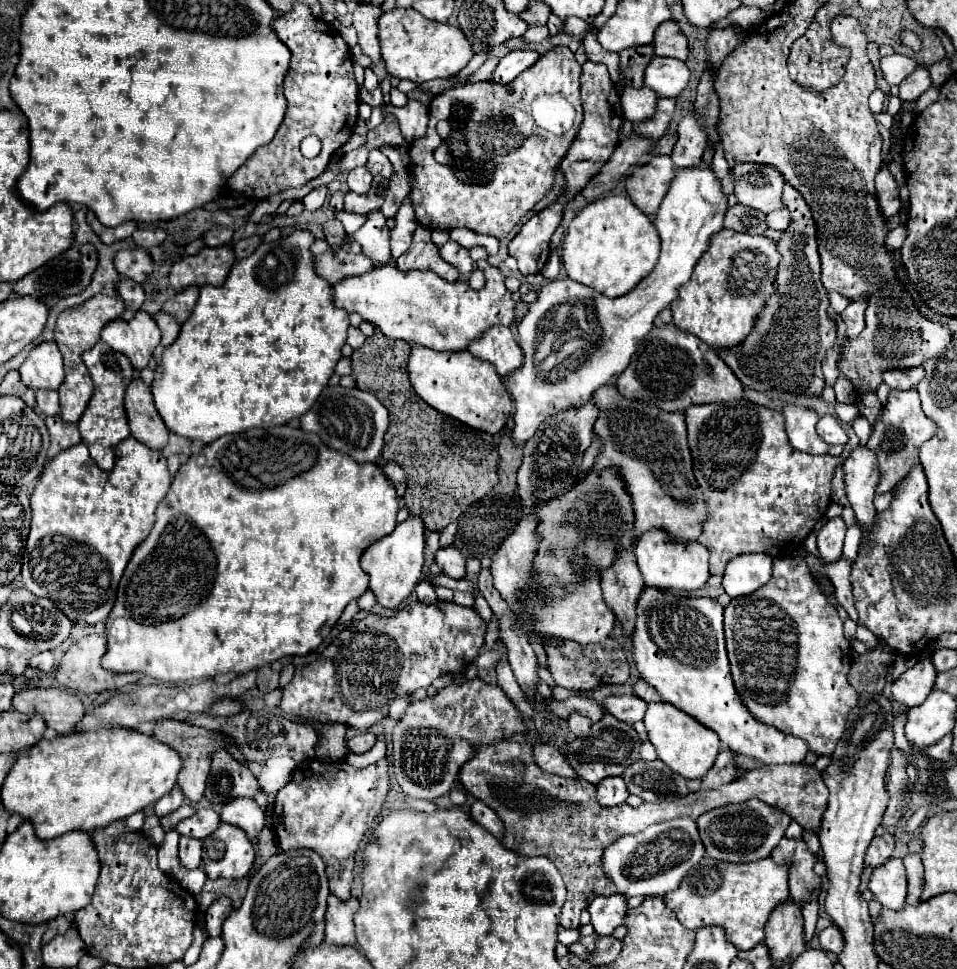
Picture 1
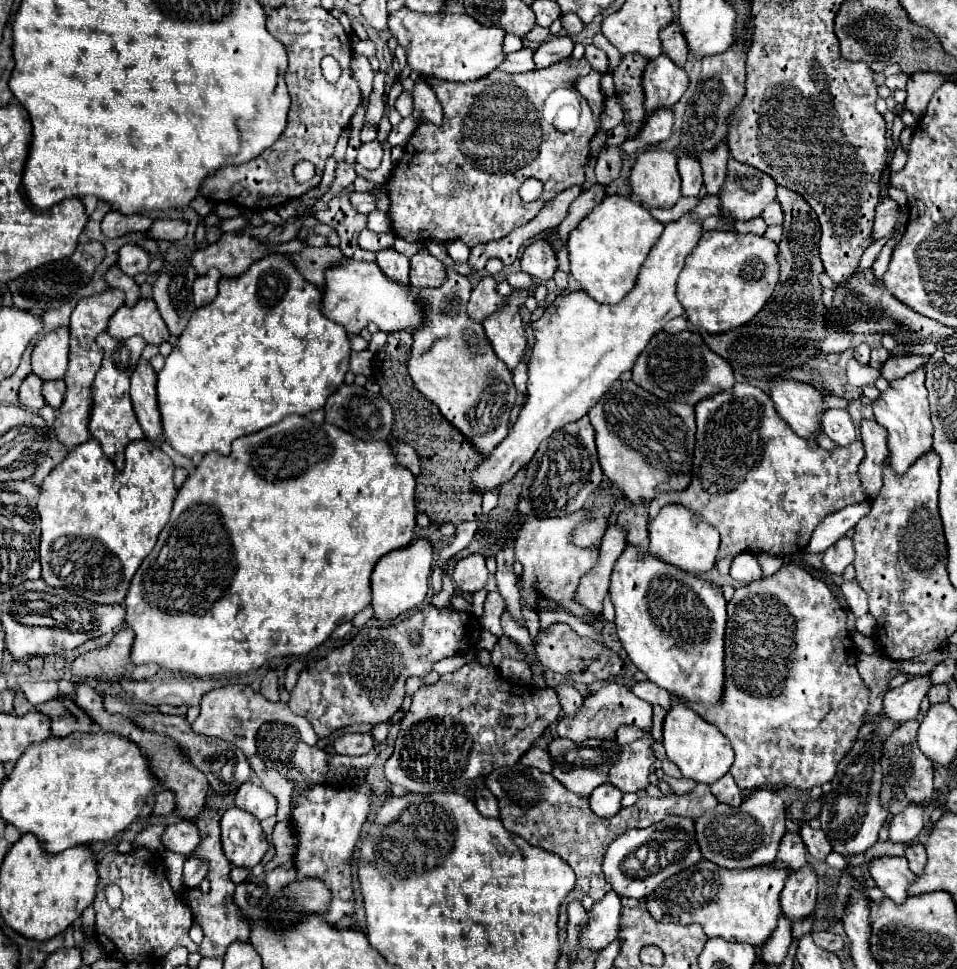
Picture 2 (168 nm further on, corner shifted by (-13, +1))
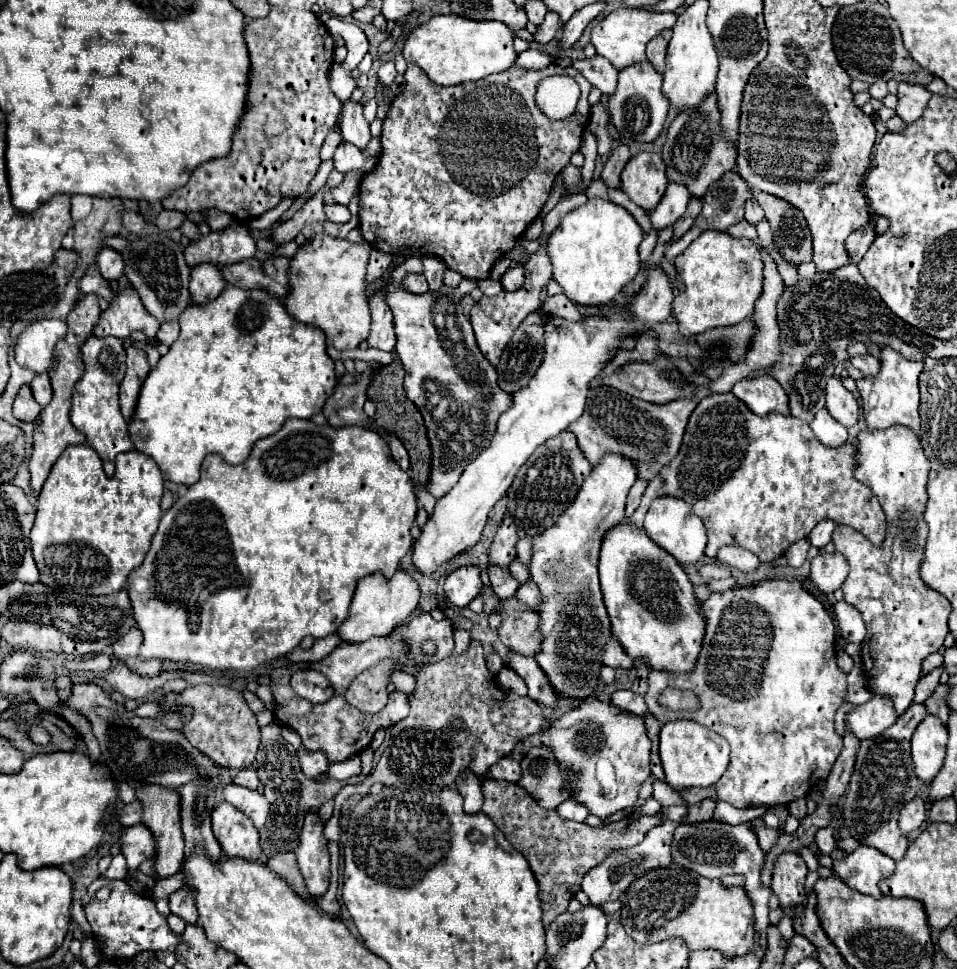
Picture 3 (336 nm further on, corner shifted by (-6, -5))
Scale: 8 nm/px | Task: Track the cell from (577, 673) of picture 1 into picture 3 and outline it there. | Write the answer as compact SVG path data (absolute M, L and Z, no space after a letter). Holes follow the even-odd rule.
M516 598L500 602L502 626L498 630L500 640L512 652L522 652L522 656L536 656L540 650L540 616L538 612L526 608Z

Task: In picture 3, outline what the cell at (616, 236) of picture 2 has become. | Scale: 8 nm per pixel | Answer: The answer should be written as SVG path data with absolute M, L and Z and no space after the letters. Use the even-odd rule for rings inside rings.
M592 198L588 204L564 216L548 240L554 280L572 302L582 306L608 304L618 298L624 286L630 284L640 272L642 262L638 246L642 240L644 232L628 210L610 200Z

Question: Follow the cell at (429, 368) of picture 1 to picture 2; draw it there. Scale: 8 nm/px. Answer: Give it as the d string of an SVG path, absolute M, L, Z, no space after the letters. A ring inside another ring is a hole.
M430 240L425 242L424 246L432 256L443 262L447 278L439 288L423 288L417 292L423 322L421 326L413 328L413 344L407 360L407 370L415 388L437 404L443 418L447 418L447 422L451 422L479 454L489 454L509 432L509 412L517 396L517 390L511 380L511 370L503 362L499 362L499 358L491 350L483 326L465 314L473 284L467 276L461 276L453 270L454 261L447 252L446 243Z

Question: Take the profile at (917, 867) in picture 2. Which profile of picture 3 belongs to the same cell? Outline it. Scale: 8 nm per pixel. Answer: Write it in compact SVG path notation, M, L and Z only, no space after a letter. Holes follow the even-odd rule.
M912 704L892 728L882 732L882 736L862 742L860 752L856 756L856 766L854 766L856 772L852 774L852 780L848 784L848 792L842 804L842 816L846 820L846 826L852 838L884 852L894 862L900 862L908 848L908 840L898 830L898 814L902 806L916 796L920 786L920 780L912 768L910 738L916 726L926 716L928 716L928 710L924 708L924 704Z

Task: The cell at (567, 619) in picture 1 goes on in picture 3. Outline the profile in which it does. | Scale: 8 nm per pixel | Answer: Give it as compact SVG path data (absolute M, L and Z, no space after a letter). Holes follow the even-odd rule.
M530 536L518 540L518 544L516 544L516 558L524 566L528 566L528 560L532 560L532 538Z

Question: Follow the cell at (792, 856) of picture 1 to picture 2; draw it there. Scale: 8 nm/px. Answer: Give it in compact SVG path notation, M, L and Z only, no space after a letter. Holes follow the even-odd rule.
M791 830L785 832L777 854L779 854L777 858L787 862L793 870L807 864L807 848L805 848L805 844L803 844L803 840L801 840L801 836L797 832L791 832Z

